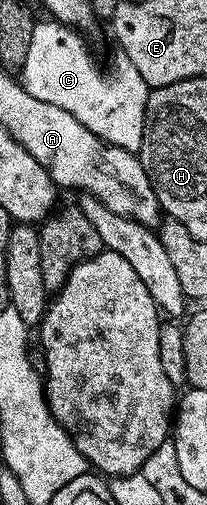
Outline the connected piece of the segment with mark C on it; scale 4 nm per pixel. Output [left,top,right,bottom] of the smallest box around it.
[21,19,149,154]

